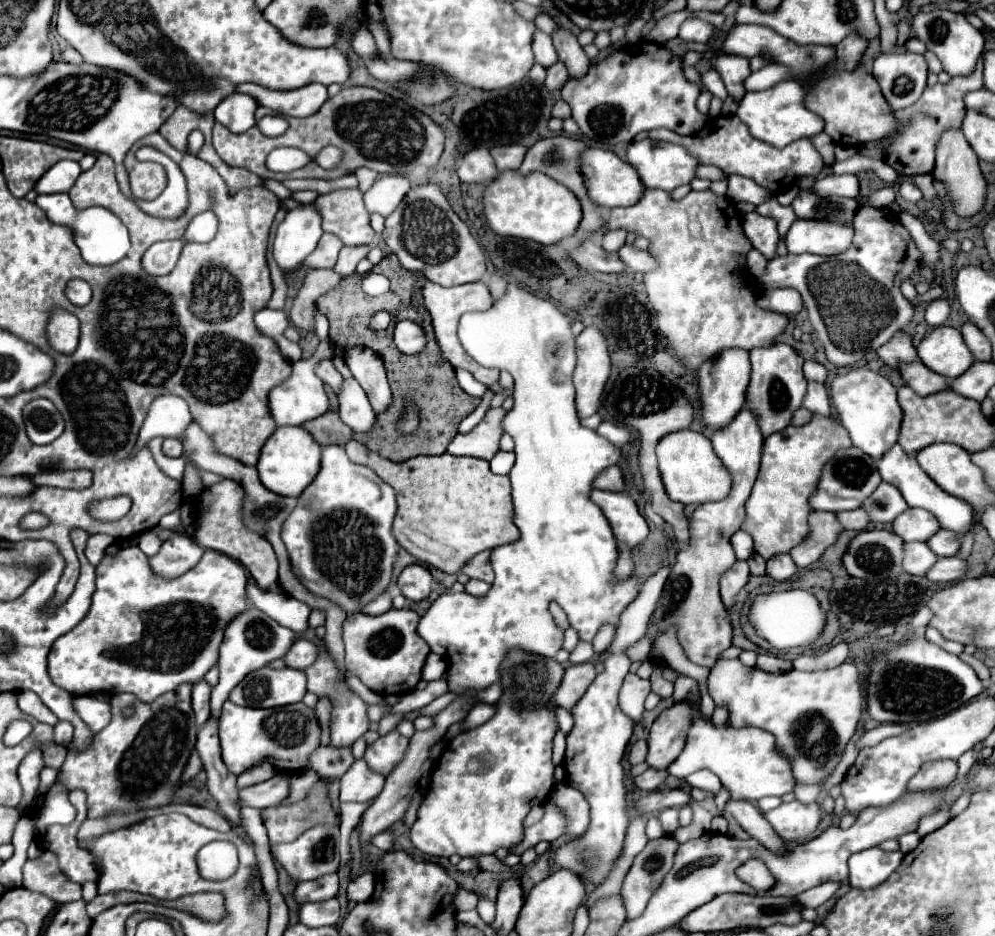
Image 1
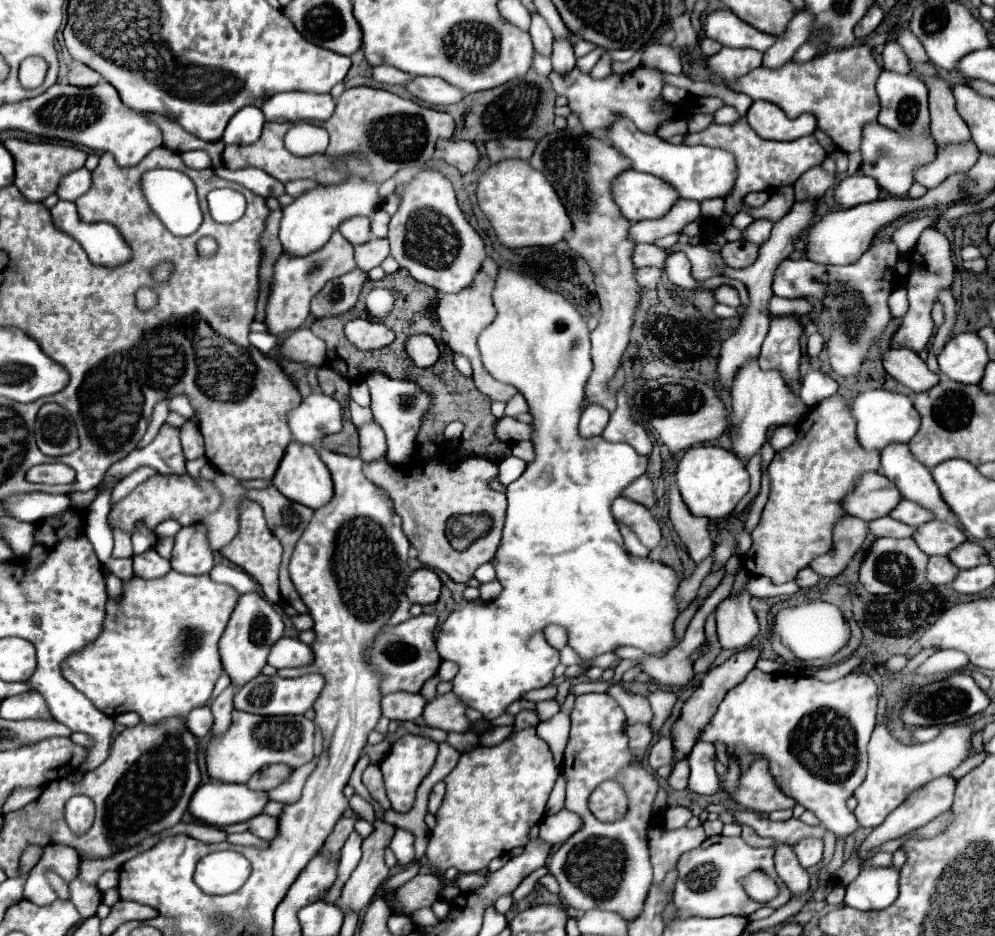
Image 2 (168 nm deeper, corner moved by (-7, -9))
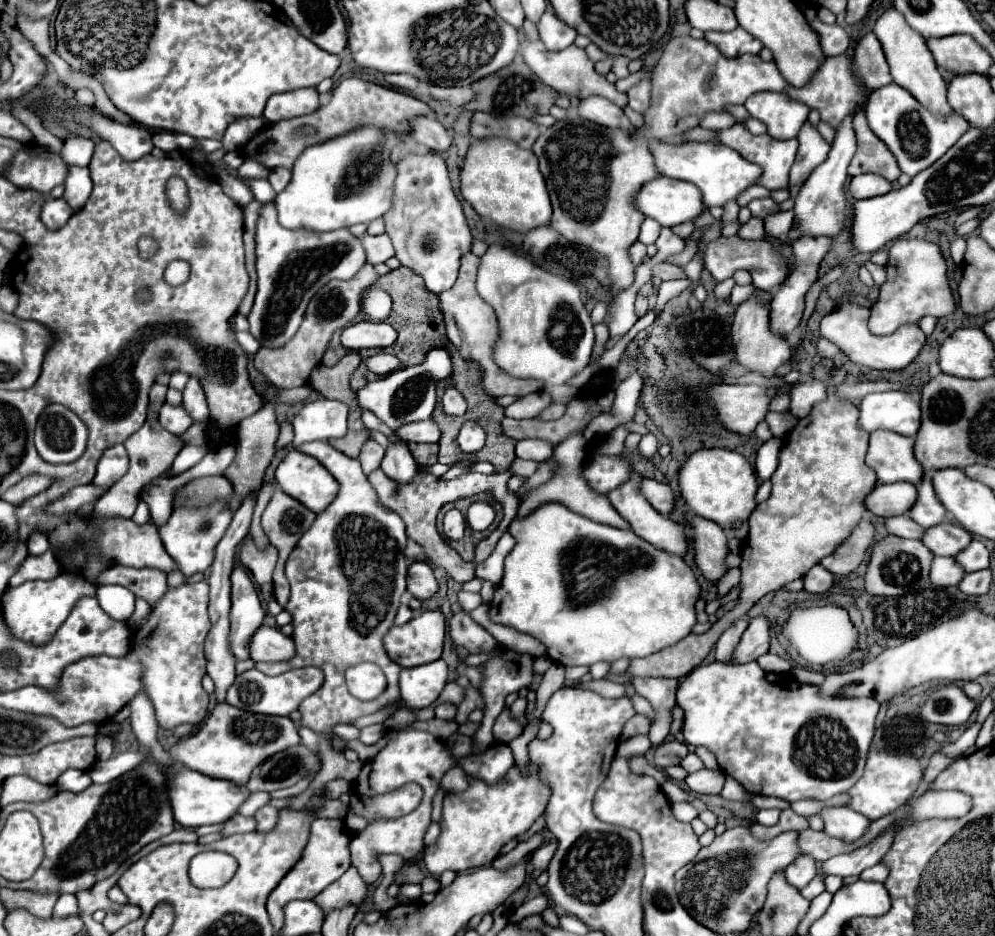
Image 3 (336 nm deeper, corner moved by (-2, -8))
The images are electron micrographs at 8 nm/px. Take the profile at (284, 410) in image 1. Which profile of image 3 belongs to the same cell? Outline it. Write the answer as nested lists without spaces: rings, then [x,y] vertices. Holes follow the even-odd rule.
[[[333,399],[307,401],[293,419],[295,439],[293,447],[299,447],[315,439],[343,437],[347,431],[347,407]]]

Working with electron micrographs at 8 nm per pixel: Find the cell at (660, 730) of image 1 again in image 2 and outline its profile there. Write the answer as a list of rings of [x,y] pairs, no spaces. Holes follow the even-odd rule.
[[[750,646],[746,650],[740,650],[736,652],[732,658],[728,658],[724,664],[712,668],[710,672],[706,672],[706,676],[702,678],[702,684],[698,686],[698,690],[692,694],[692,698],[684,704],[682,708],[682,716],[676,720],[674,724],[674,730],[672,730],[672,740],[674,740],[674,750],[676,750],[676,760],[682,760],[690,754],[692,746],[698,742],[698,736],[700,736],[700,730],[706,726],[706,722],[714,716],[716,708],[718,708],[718,702],[726,696],[726,692],[730,688],[734,688],[736,684],[740,684],[744,680],[744,676],[756,666],[758,658],[760,658],[760,652],[762,648],[760,646]]]

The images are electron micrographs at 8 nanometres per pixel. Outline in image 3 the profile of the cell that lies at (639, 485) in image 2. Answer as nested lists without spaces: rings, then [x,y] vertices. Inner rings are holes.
[[[643,477],[641,485],[639,485],[639,491],[653,505],[655,511],[659,511],[661,515],[671,513],[671,509],[673,509],[673,491],[667,483],[659,483],[655,479]]]

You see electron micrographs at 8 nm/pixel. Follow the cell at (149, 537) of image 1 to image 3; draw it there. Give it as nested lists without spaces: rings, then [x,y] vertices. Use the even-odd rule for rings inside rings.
[[[113,565],[107,571],[103,571],[97,579],[97,585],[103,583],[113,583],[113,585],[123,585],[133,595],[143,597],[147,603],[155,603],[165,591],[167,591],[167,577],[159,569],[153,567],[125,567],[125,565]]]

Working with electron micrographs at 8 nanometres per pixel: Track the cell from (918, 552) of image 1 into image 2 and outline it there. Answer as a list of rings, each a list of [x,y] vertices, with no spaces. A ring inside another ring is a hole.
[[[932,556],[928,560],[928,582],[932,584],[950,584],[956,578],[956,572],[960,572],[958,566],[952,566],[950,558],[946,556]]]

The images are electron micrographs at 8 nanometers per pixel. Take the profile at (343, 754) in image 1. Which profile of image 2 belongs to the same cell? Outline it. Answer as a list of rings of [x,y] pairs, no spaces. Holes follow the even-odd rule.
[[[312,760],[312,762],[308,762],[308,764],[300,766],[300,768],[296,768],[286,782],[282,782],[278,788],[274,788],[274,790],[268,792],[268,800],[282,802],[282,804],[294,804],[294,802],[298,802],[300,794],[302,794],[302,788],[304,788],[304,782],[310,776],[310,772],[314,770],[314,766],[316,766],[316,760]]]

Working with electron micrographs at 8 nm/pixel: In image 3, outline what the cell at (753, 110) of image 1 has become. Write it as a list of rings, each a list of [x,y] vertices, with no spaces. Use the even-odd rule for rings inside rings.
[[[757,93],[757,95],[751,95],[747,101],[745,101],[745,109],[749,111],[751,117],[759,119],[765,127],[767,127],[767,133],[775,139],[793,139],[797,137],[801,125],[807,121],[807,115],[809,115],[809,107],[799,103],[799,101],[791,101],[789,97],[783,97],[781,93]]]

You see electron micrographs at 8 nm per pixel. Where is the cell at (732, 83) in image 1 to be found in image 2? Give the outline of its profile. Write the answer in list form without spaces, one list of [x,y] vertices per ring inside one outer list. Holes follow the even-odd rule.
[[[724,46],[716,56],[708,58],[708,68],[714,74],[720,74],[726,82],[740,78],[742,74],[748,74],[760,64],[762,64],[762,54],[758,50],[736,50],[728,46]]]

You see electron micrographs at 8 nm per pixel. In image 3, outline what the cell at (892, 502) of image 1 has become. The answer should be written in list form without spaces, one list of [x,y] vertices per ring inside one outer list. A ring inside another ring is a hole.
[[[925,477],[921,487],[919,487],[919,497],[917,497],[915,505],[907,511],[907,515],[915,523],[919,523],[921,527],[927,529],[927,527],[933,527],[945,519],[945,515],[941,517],[941,511],[943,511],[943,507],[941,507],[941,501],[937,499],[937,495],[933,491],[931,479]]]

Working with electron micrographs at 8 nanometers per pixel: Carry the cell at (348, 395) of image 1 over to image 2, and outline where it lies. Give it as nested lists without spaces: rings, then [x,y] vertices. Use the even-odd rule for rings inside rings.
[[[376,422],[366,424],[366,426],[358,428],[358,434],[360,434],[360,458],[366,462],[384,460],[386,436],[380,430],[380,426],[376,426]]]

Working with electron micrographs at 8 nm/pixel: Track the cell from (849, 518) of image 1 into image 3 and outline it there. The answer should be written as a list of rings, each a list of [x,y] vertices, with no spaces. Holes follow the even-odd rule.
[[[907,515],[885,519],[885,529],[889,535],[897,535],[897,537],[905,537],[905,539],[921,539],[921,535],[925,531],[923,527],[915,525],[915,521],[911,521]]]

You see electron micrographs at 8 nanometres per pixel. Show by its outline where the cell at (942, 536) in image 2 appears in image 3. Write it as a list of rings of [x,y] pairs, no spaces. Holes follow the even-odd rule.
[[[939,523],[935,527],[929,527],[923,535],[923,545],[933,551],[933,555],[943,555],[943,557],[955,557],[959,551],[971,543],[973,535],[967,533],[963,527],[955,523]]]

